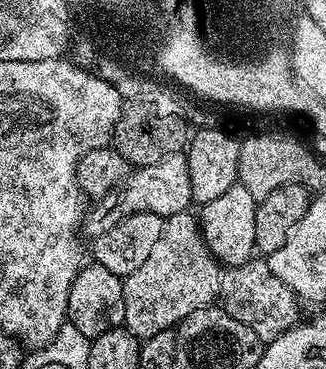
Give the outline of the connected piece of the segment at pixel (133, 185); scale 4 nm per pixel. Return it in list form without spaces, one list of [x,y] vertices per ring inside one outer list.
[[[186,154],[170,155],[165,161],[157,161],[157,165],[136,167],[128,174],[125,182],[110,191],[104,199],[98,200],[95,207],[86,212],[82,230],[94,237],[105,233],[105,229],[113,229],[117,221],[129,217],[133,213],[152,211],[161,216],[181,213],[192,206],[191,167],[187,164]]]

